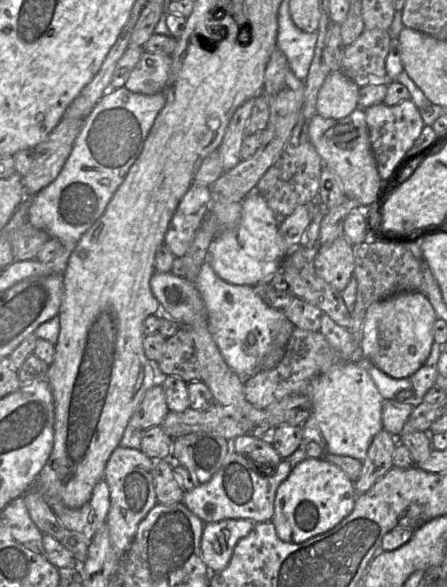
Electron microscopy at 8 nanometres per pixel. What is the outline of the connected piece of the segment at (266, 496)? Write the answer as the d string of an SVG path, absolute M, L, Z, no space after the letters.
M230 449L213 477L206 483L185 491L182 502L204 523L236 518L250 518L256 522L271 521L277 489L289 476L292 468L289 460L283 459L272 474L262 475L250 466L245 457Z

